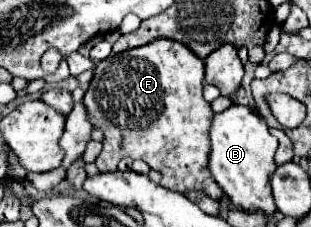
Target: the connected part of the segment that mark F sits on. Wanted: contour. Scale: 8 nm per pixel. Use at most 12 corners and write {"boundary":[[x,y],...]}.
{"boundary":[[154,39],[102,59],[84,95],[122,157],[212,199],[204,61]]}

